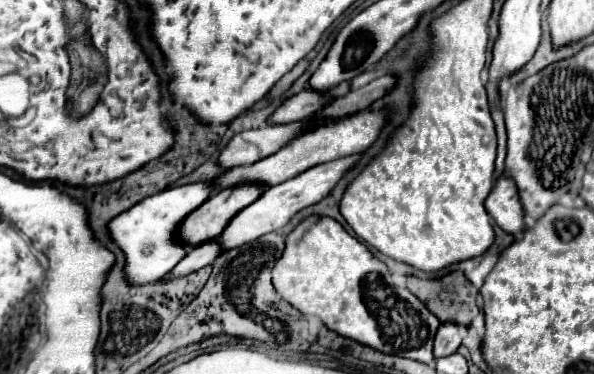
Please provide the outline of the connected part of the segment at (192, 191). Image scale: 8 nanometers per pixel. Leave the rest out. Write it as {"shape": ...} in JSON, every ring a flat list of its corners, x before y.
{"shape":[[198,181,180,187,170,187,162,193,142,199,132,209,124,211,122,215,110,221,110,233,126,253,126,275,130,283,146,285,150,281,162,279,168,271,172,271,172,267,176,267,176,263,180,263,180,259,184,259,188,247,184,247,176,239,176,229,180,227,184,217,190,215,190,211,200,207,200,203,204,203,204,199,214,193,214,189,214,181]]}

